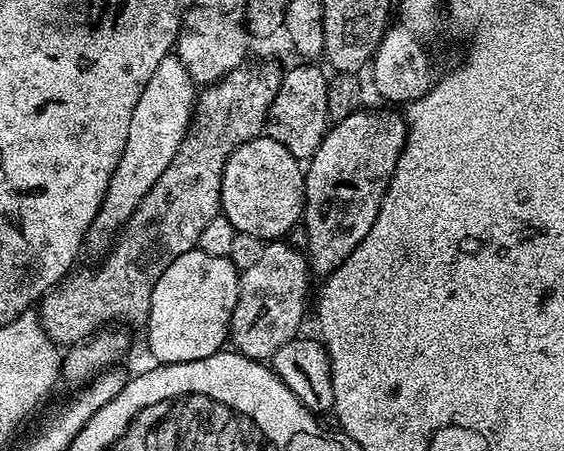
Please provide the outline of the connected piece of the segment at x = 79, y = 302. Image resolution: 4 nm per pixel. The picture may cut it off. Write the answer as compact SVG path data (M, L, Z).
M262 63L251 71L247 67L238 66L217 83L201 88L194 104L194 118L190 130L184 137L176 157L172 157L168 169L164 169L164 173L156 177L156 185L152 185L152 189L148 189L140 205L136 205L132 217L128 217L112 246L101 256L102 264L95 271L71 274L49 295L42 296L37 313L49 342L55 345L63 343L63 348L69 349L79 343L85 343L99 329L105 328L102 327L105 323L141 328L150 318L152 289L156 289L156 281L160 281L164 269L168 269L168 265L172 265L176 257L197 248L200 233L204 233L204 229L211 224L212 217L220 214L224 169L236 148L263 134L266 115L270 112L272 101L282 85L284 75L281 70L278 72L276 64Z

